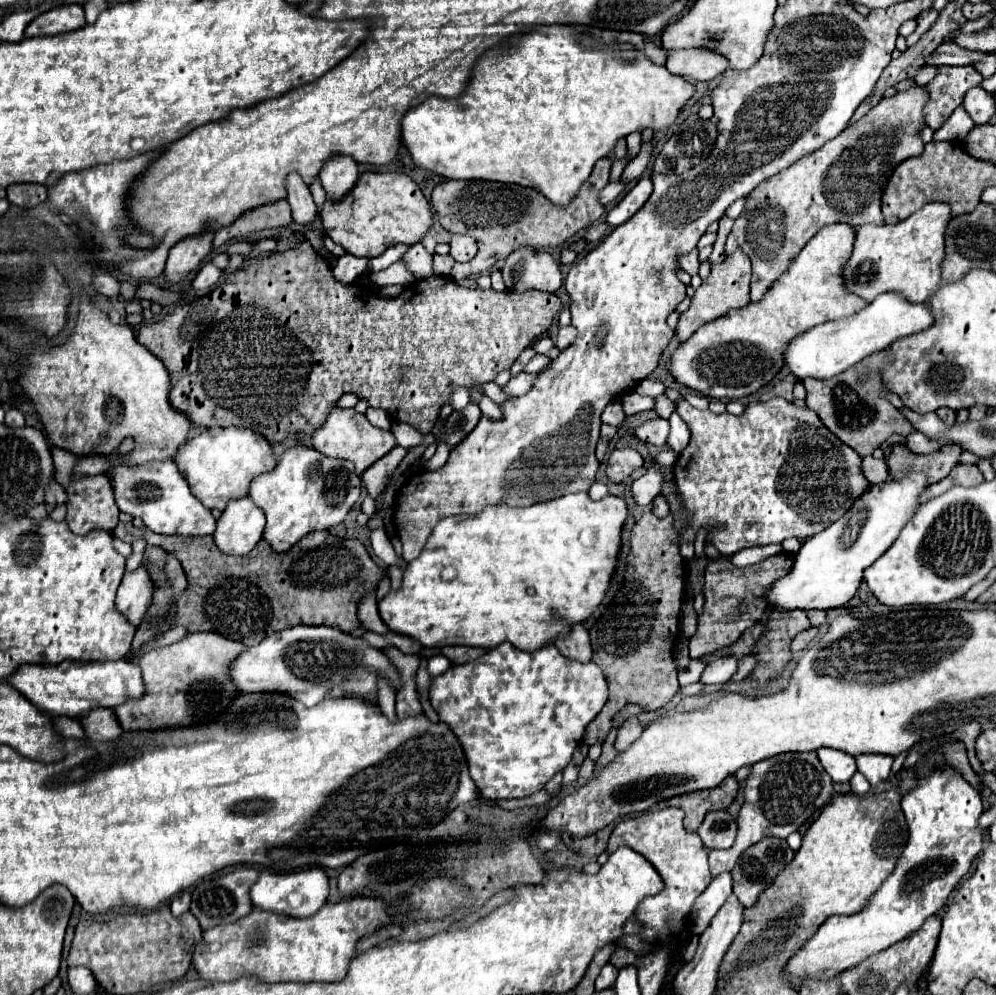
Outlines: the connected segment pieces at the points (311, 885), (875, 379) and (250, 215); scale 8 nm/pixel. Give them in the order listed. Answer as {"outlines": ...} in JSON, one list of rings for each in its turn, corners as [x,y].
{"outlines":[[[[311,867],[300,871],[276,873],[269,870],[261,871],[257,883],[249,891],[255,907],[281,913],[287,917],[311,917],[317,913],[329,895],[329,879],[323,869]]],[[[879,351],[865,357],[849,371],[843,371],[841,375],[829,381],[819,381],[819,379],[803,381],[807,389],[807,407],[819,415],[823,425],[833,435],[837,435],[845,445],[855,449],[861,457],[871,455],[875,447],[879,447],[889,439],[889,435],[899,433],[905,437],[913,431],[911,423],[899,413],[899,409],[879,395],[879,391],[883,389],[881,369],[885,367],[887,361],[889,357],[885,355],[885,351]]],[[[279,199],[277,203],[267,203],[267,205],[255,207],[253,211],[245,211],[245,215],[237,217],[237,221],[233,221],[227,227],[221,227],[215,233],[213,247],[221,247],[229,239],[247,235],[247,233],[257,231],[257,229],[267,229],[267,227],[275,229],[275,227],[283,227],[283,225],[289,225],[289,223],[291,223],[289,203],[285,199]]]]}

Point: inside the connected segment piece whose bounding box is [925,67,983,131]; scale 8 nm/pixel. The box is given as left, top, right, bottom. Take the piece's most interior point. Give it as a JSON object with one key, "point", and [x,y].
{"point":[946,91]}

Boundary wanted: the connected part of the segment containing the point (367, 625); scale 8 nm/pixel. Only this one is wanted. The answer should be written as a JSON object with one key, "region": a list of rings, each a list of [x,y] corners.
{"region":[[[375,591],[373,593],[367,593],[359,607],[357,607],[357,615],[361,619],[361,627],[367,629],[367,631],[373,631],[373,633],[379,633],[379,635],[385,635],[389,629],[387,625],[381,621],[379,617],[379,611],[377,611],[377,595]]]}

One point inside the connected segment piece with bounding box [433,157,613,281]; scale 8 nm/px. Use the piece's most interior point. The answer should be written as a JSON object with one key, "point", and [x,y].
{"point":[501,217]}

